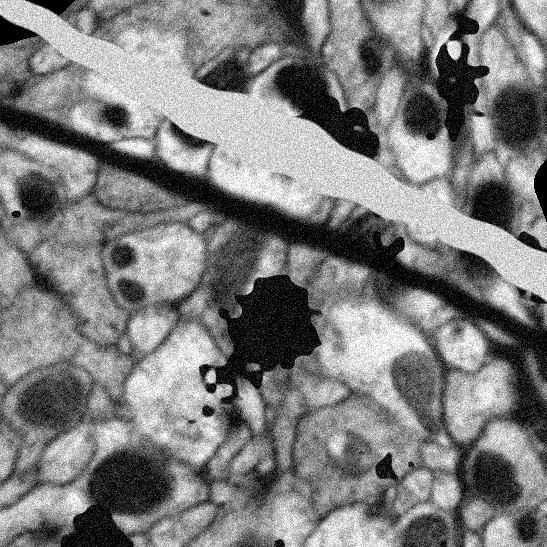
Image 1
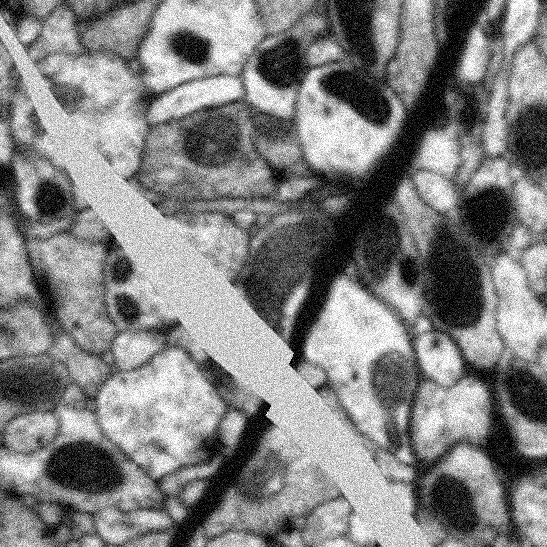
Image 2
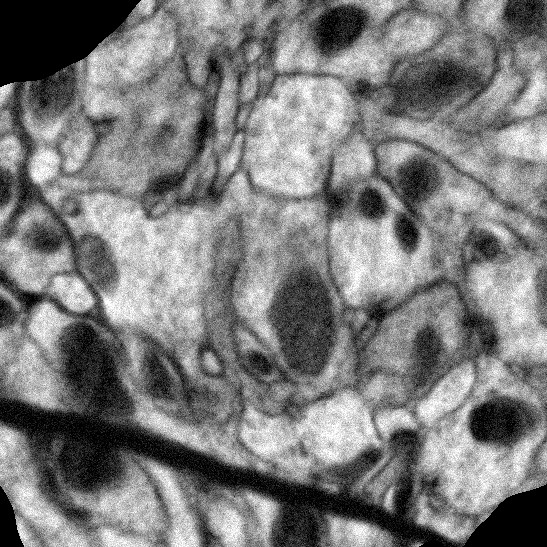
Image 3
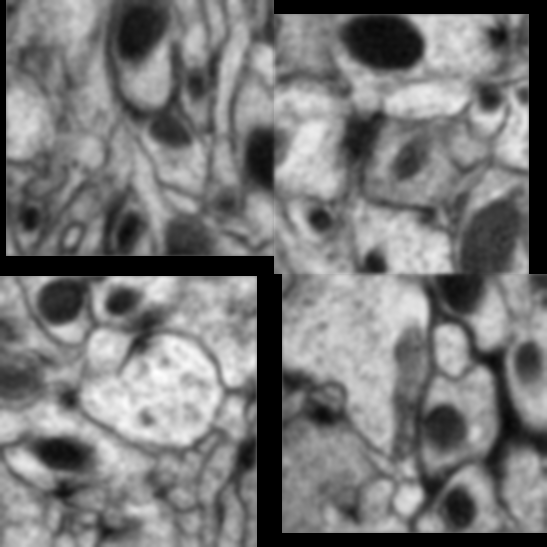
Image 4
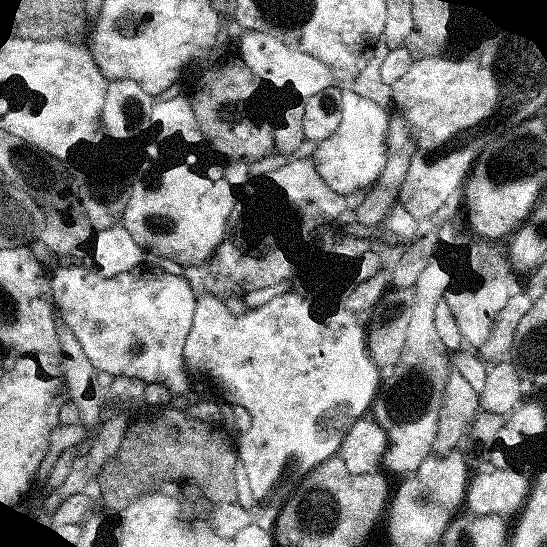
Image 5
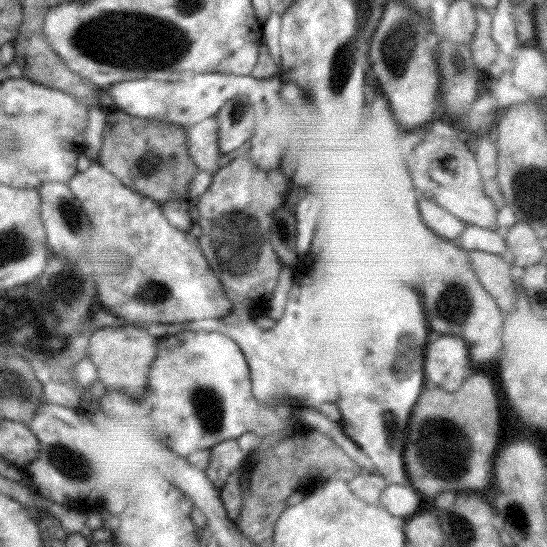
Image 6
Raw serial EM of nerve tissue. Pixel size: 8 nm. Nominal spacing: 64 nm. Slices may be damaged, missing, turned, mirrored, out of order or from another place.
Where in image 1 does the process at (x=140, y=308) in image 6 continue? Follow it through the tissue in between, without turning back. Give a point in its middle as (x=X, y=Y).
(x=151, y=266)

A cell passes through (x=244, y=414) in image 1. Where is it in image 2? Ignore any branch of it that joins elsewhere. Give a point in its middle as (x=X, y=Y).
(x=233, y=430)

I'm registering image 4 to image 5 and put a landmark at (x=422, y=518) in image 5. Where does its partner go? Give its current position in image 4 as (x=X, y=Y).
(x=536, y=375)

